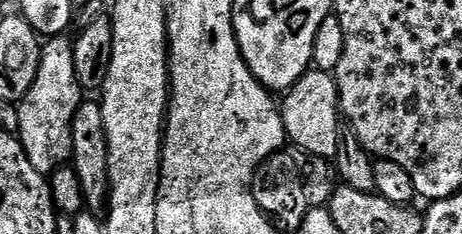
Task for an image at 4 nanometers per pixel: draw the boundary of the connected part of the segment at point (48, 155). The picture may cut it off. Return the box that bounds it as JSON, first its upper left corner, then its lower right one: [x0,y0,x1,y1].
[18,36,84,175]

